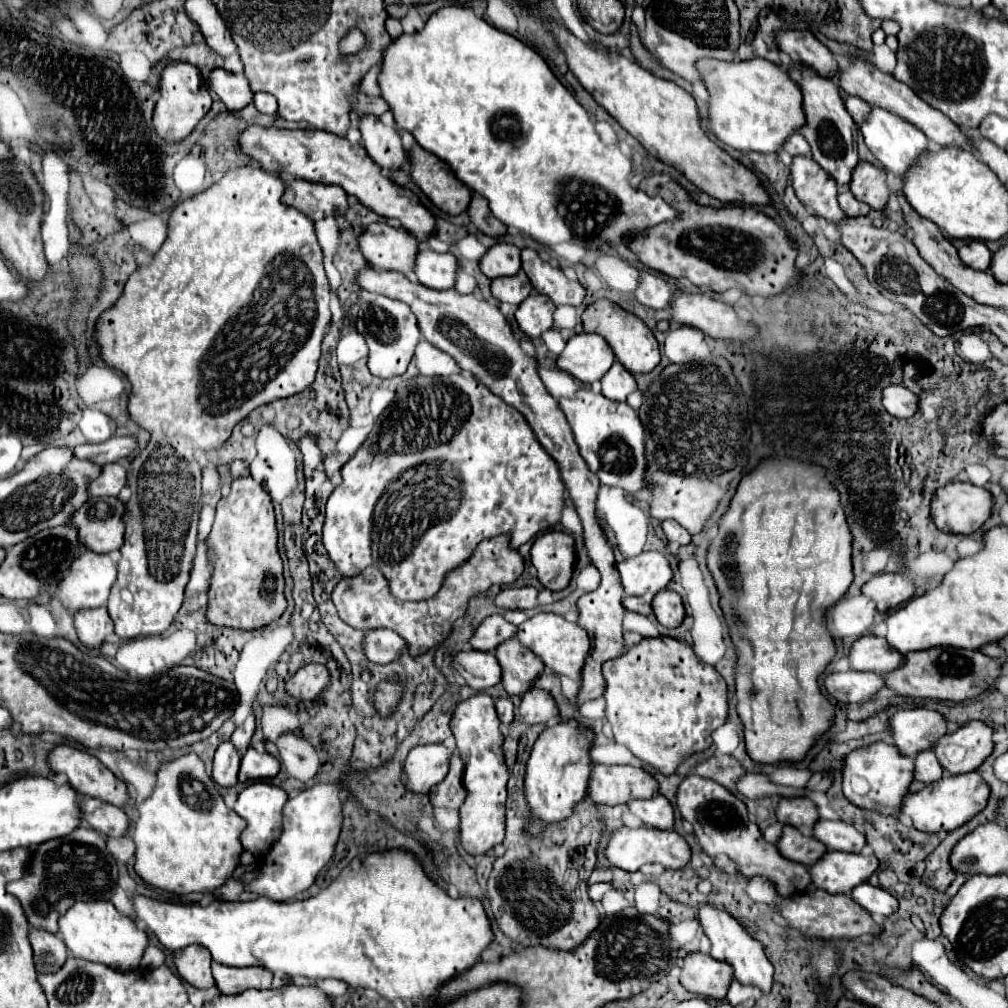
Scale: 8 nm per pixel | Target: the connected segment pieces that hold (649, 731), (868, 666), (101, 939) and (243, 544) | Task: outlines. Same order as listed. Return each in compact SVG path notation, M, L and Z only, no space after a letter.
M648 637L630 647L622 657L604 663L606 679L606 719L612 725L616 743L628 747L638 759L656 767L664 775L672 775L676 767L712 745L712 731L726 723L728 717L728 689L722 675L702 663L694 649L672 637Z
M862 635L852 643L850 663L856 671L874 671L888 673L904 663L904 655L888 645L884 637L878 635Z
M110 901L76 903L74 907L70 907L70 911L66 911L60 917L58 925L60 925L60 937L74 957L104 963L106 967L120 971L138 969L144 949L148 947L146 931L138 929L130 917L116 911L116 907Z
M242 475L232 479L230 493L218 501L216 517L212 523L212 531L206 539L208 547L214 553L214 569L210 575L208 587L208 609L206 619L216 627L240 629L240 631L256 631L270 625L274 619L282 617L286 611L286 597L284 597L284 567L278 549L278 527L274 517L274 505L270 493L252 479L252 475Z

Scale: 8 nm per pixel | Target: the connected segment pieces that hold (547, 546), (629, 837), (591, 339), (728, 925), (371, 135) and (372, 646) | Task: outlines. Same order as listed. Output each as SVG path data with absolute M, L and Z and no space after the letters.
M548 531L532 545L532 565L538 571L538 581L550 591L562 591L570 583L574 561L574 539L568 533Z
M620 827L618 831L614 831L606 847L606 857L614 867L620 867L626 871L638 871L644 863L660 863L666 869L682 869L690 861L692 851L686 839L676 831L662 831L654 827L642 827L642 829Z
M580 333L570 337L566 349L558 355L558 369L570 373L578 381L590 385L612 367L614 351L604 337L596 333Z
M700 905L698 913L696 913L704 933L708 935L710 943L712 943L712 951L710 955L718 961L728 961L734 967L734 979L740 981L742 985L756 985L762 993L768 993L772 987L772 973L774 967L772 963L766 959L764 947L760 941L756 941L750 933L746 933L746 929L724 909L718 909L714 905Z
M368 115L360 119L358 129L362 133L364 149L386 173L394 173L410 163L410 157L402 147L402 139L394 127L386 127L380 119Z
M378 629L378 631L368 631L366 633L364 651L374 663L384 665L384 663L390 663L390 661L398 659L406 647L408 647L406 641L394 631Z

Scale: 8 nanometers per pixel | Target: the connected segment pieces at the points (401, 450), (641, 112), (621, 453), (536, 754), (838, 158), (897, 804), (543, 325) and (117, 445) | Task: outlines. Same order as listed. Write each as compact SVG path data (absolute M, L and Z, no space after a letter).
M418 375L396 395L358 453L342 467L344 481L326 503L322 541L342 575L354 577L370 565L384 567L392 595L422 601L442 587L446 573L470 559L482 539L510 533L518 549L540 531L554 527L562 517L566 495L558 463L538 443L522 413L506 405L474 375Z
M550 25L562 51L566 53L568 67L582 83L582 87L634 137L642 147L660 163L678 169L688 181L710 197L722 203L770 205L772 199L762 187L758 177L740 161L720 149L700 127L700 111L690 93L672 81L654 77L650 71L632 63L624 55L610 57L598 51L560 25Z
M578 389L574 399L560 399L558 403L570 423L574 441L580 445L580 455L604 485L620 487L632 497L646 489L644 427L638 419L638 413L628 403L606 399L602 393L594 393L590 389Z
M576 719L560 721L552 727L546 727L540 733L540 739L544 743L534 745L524 779L528 805L532 809L532 815L538 817L538 823L532 823L528 829L530 835L538 835L544 829L544 825L560 821L570 815L574 803L578 803L586 795L586 787L592 771L590 745L594 741L594 733L590 729L580 727Z
M806 67L802 73L802 81L798 81L798 85L800 85L802 95L804 95L804 113L806 113L806 125L798 133L804 135L804 139L810 143L814 161L826 173L830 173L830 177L838 185L848 185L852 179L852 171L860 161L858 159L858 145L854 141L858 127L852 121L850 113L846 111L844 101L838 93L838 87L834 81L822 79L812 69Z
M878 741L864 749L852 751L846 757L844 795L850 803L854 803L860 809L874 811L886 807L886 815L898 817L902 811L902 799L908 795L912 781L914 781L914 757L900 755L896 745Z
M532 293L526 301L520 303L516 311L516 321L530 339L538 339L544 331L552 327L554 311L556 305L550 299L546 299L546 295Z
M110 437L104 443L98 445L78 445L74 447L74 457L78 459L88 459L96 465L106 465L106 463L116 463L124 457L130 457L138 449L138 443L134 437Z

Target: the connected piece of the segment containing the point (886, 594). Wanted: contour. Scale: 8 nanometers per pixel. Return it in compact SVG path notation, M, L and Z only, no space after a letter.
M880 573L862 587L862 593L876 601L880 613L886 613L912 599L914 587L900 573Z

